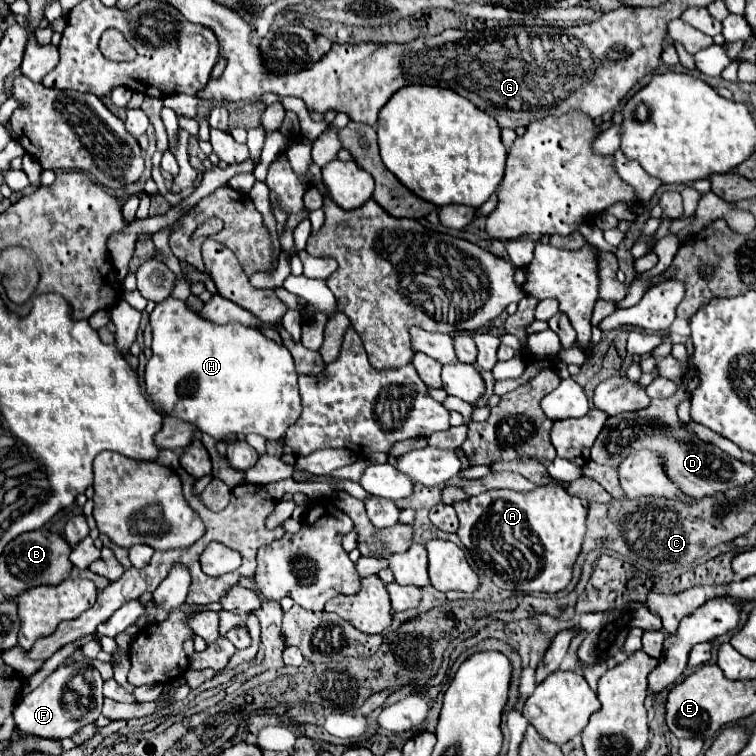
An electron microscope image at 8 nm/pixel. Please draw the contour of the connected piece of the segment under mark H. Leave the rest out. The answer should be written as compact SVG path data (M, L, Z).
M173 296L159 302L149 318L153 326L153 356L145 368L145 390L159 412L191 422L213 438L255 432L267 440L279 440L285 430L301 416L301 396L297 384L299 376L293 356L285 346L265 338L257 328L239 322L225 326L213 324L189 310L183 300Z

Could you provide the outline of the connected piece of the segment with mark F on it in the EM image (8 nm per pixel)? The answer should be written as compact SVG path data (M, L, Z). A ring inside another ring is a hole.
M81 660L81 662L75 662L73 666L59 666L51 676L45 678L45 682L35 688L33 692L29 692L27 696L23 696L13 712L13 718L15 718L15 730L21 732L21 734L29 734L29 736L39 736L39 738L49 738L49 740L63 740L63 738L71 738L75 732L79 732L83 726L95 722L99 716L101 716L101 706L103 706L103 680L99 676L99 672L95 672L95 684L91 682L91 686L95 686L95 700L91 706L87 708L81 708L81 720L75 720L71 716L71 712L65 708L65 702L63 702L63 694L67 690L67 684L73 676L77 674L83 674L89 670L89 666ZM83 714L91 714L91 716L83 716Z

